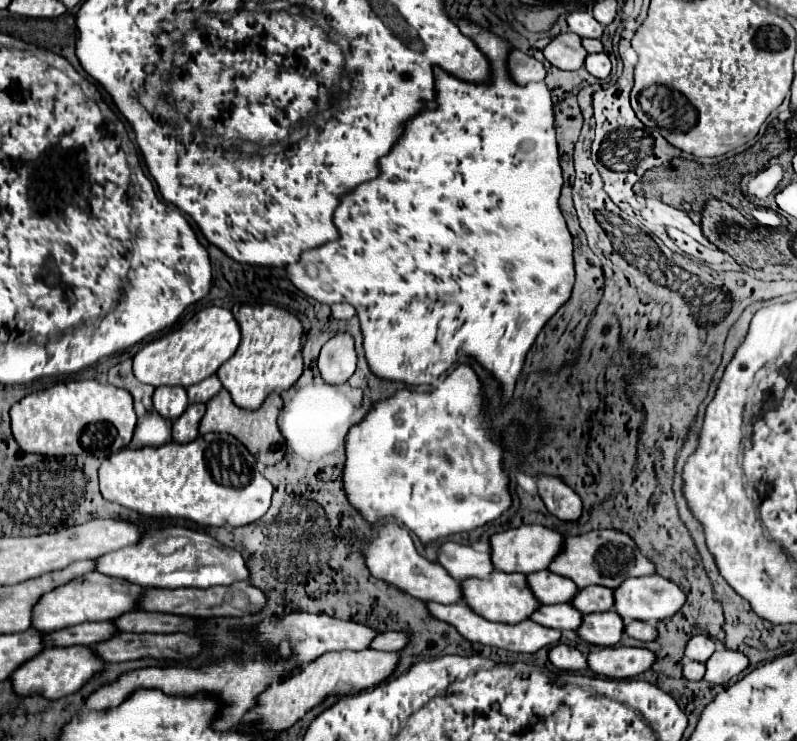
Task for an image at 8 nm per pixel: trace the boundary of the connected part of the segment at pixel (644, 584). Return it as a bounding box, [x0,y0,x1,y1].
[614,575,686,623]

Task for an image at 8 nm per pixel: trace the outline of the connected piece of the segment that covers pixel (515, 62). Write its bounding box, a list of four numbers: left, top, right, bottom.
[508,49,546,85]

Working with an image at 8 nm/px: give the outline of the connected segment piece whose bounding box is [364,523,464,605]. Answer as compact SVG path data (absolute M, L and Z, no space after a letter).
M388 523L386 527L378 529L374 541L364 549L366 565L370 573L378 579L384 579L386 583L392 583L406 591L408 595L422 599L422 601L434 601L442 605L454 605L464 601L462 597L462 585L452 575L444 571L444 567L426 561L422 555L418 555L410 533L404 527L398 527L396 523Z

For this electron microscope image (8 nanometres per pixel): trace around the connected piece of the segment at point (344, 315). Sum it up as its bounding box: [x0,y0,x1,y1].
[332,303,356,319]

